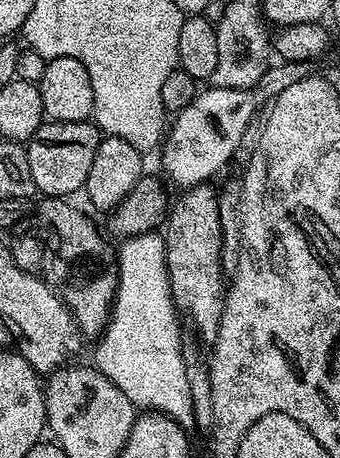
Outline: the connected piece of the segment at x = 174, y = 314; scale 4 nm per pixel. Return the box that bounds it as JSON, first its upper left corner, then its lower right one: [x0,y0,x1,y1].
[93,231,194,428]

